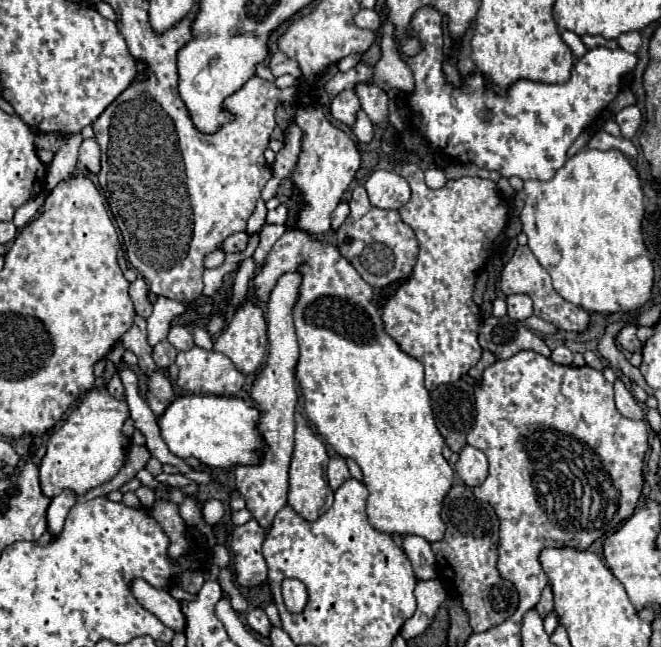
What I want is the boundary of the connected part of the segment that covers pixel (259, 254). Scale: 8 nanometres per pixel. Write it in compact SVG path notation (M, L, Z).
M264 225L264 229L260 231L260 245L256 249L256 253L252 255L254 263L260 267L266 259L266 255L270 253L272 245L276 243L276 239L286 231L286 225Z

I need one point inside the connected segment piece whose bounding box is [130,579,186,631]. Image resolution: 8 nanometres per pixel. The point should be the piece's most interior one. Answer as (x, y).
(159, 602)

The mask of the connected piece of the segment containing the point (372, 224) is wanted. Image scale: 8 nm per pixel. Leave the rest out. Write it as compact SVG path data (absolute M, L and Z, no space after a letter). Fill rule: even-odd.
M358 185L352 191L350 213L336 233L336 243L342 257L346 257L360 273L360 277L374 289L386 287L388 283L408 277L414 269L416 253L418 253L416 235L408 225L404 225L404 221L400 219L400 213L374 207L368 201L366 189L362 185Z

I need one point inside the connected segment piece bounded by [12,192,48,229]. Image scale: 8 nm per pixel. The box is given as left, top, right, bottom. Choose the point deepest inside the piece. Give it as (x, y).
(22, 216)

